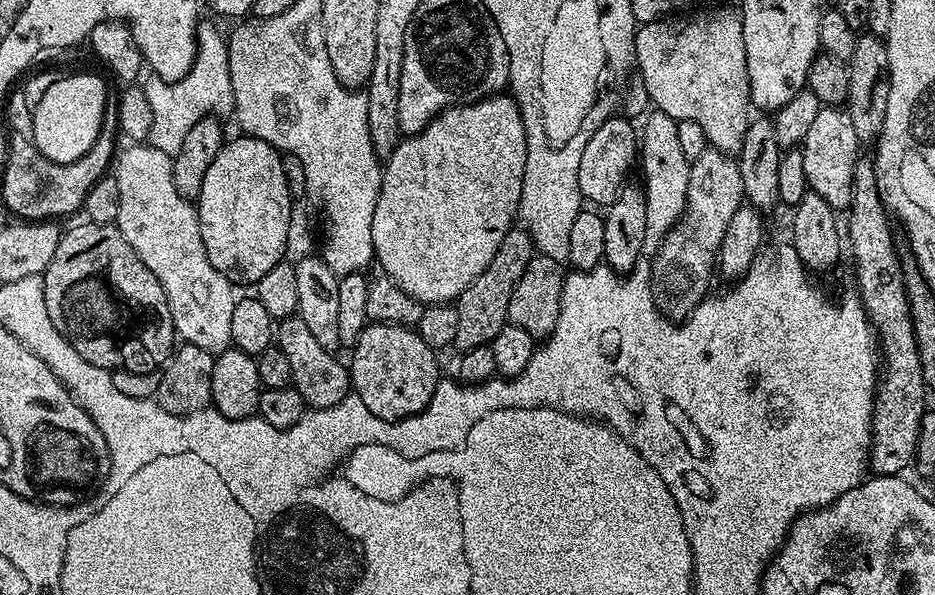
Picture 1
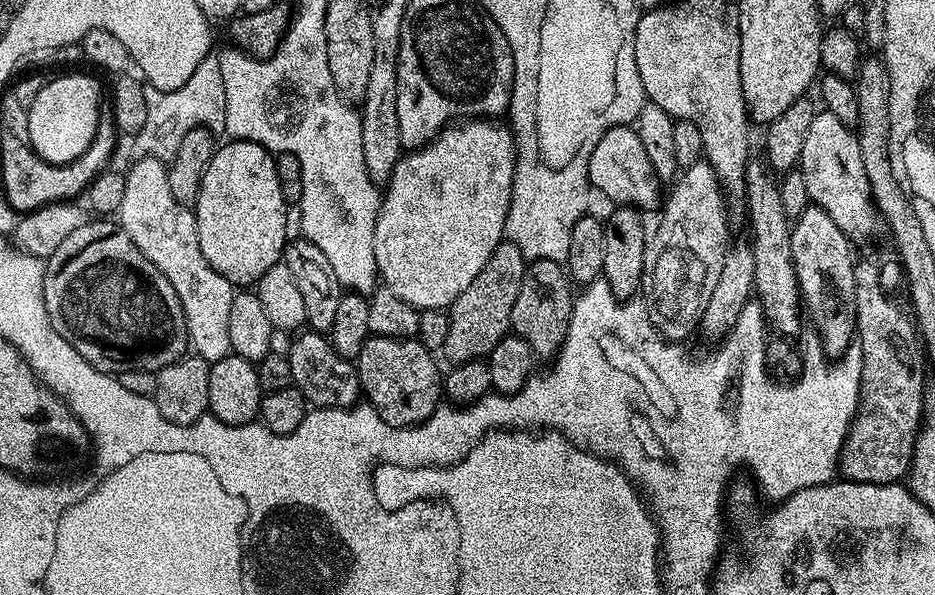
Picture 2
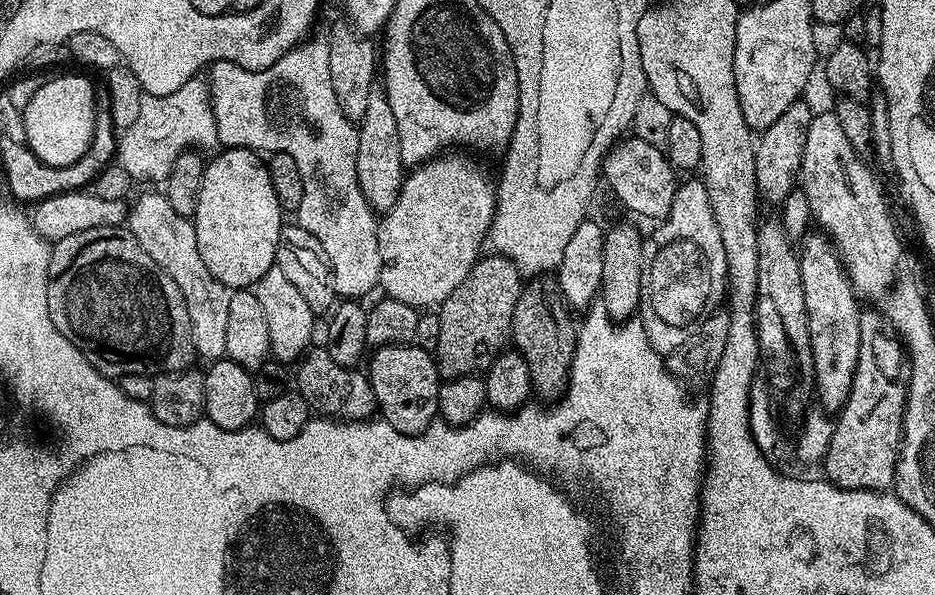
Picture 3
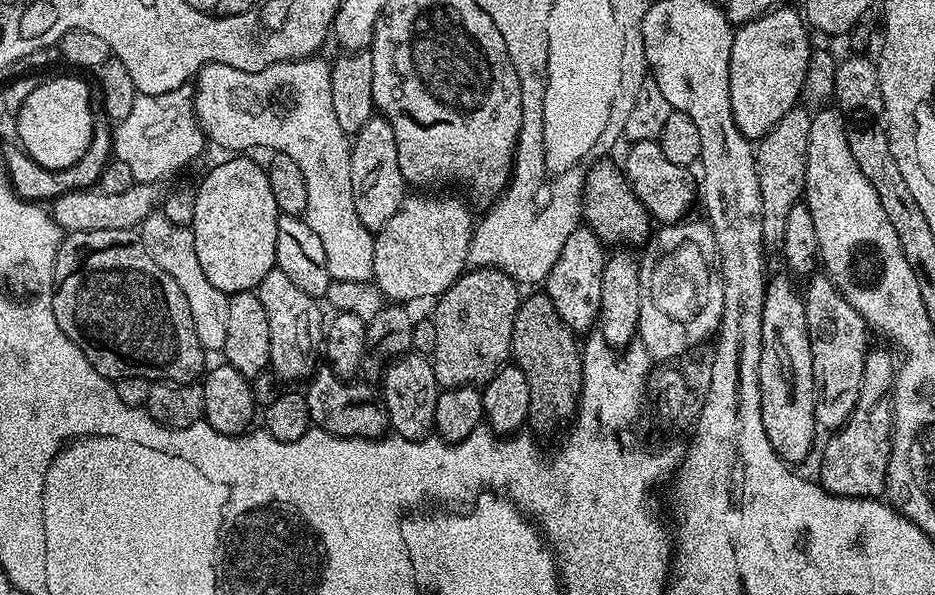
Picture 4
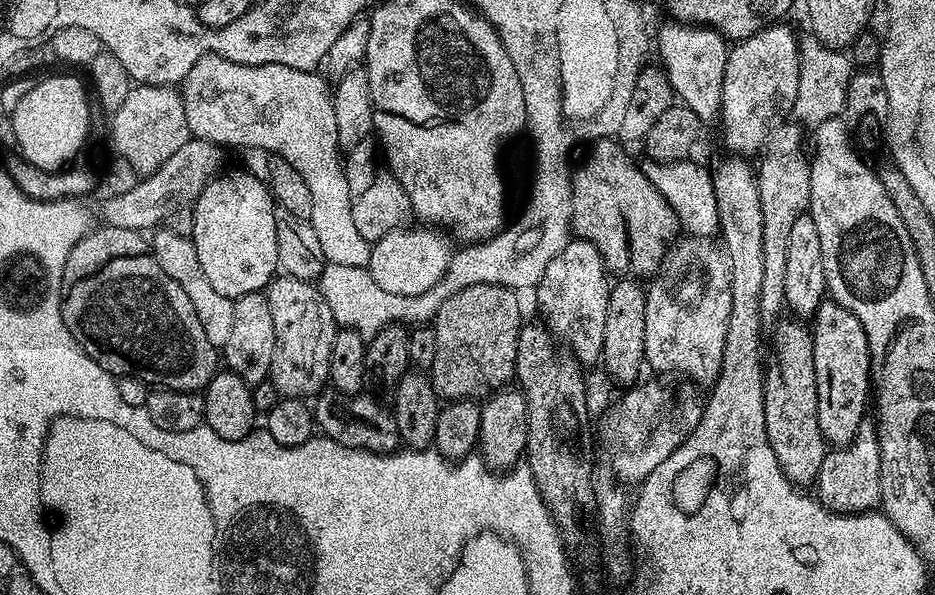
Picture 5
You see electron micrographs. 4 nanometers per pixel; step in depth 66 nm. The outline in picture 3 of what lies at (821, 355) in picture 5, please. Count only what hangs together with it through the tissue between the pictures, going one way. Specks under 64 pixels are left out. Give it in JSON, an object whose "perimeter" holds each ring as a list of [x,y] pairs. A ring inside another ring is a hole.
{"perimeter":[[[809,233],[801,241],[798,252],[799,270],[802,274],[802,294],[806,294],[806,314],[810,330],[810,346],[812,347],[812,374],[814,390],[827,413],[836,414],[843,408],[852,389],[852,375],[858,366],[858,338],[860,337],[861,301],[858,299],[852,279],[844,268],[843,260],[836,251],[835,244],[823,233]]]}

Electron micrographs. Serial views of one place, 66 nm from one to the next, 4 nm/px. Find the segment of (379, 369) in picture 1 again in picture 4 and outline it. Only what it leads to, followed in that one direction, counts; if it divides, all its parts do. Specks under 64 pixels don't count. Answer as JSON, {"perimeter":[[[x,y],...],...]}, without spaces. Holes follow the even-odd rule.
{"perimeter":[[[415,350],[406,356],[399,356],[383,369],[383,380],[382,395],[391,431],[407,440],[425,439],[433,431],[434,410],[438,406],[438,398],[442,391],[439,382],[436,381],[431,359],[421,356]]]}

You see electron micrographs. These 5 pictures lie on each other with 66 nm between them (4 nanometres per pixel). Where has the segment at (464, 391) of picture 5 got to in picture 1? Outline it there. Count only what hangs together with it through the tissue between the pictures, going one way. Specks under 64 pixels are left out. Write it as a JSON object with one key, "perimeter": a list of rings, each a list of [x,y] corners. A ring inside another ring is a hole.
{"perimeter":[[[513,226],[506,234],[506,238],[502,238],[498,254],[490,258],[490,266],[486,266],[486,270],[482,270],[476,281],[455,301],[454,306],[458,310],[458,338],[455,342],[457,349],[467,350],[491,345],[498,330],[502,330],[502,326],[509,323],[510,294],[514,294],[514,286],[518,278],[522,278],[533,255],[530,234],[524,231],[523,227]]]}

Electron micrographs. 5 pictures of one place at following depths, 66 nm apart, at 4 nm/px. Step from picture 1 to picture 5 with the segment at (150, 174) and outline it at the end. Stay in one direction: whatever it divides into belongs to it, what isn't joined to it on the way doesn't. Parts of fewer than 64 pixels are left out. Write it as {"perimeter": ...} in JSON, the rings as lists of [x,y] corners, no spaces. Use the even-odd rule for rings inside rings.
{"perimeter":[[[164,226],[153,231],[151,236],[150,251],[158,266],[162,266],[162,270],[166,270],[166,274],[170,274],[170,278],[174,278],[174,282],[178,282],[182,290],[186,290],[186,295],[194,305],[194,314],[198,314],[198,322],[202,322],[202,331],[206,334],[206,338],[210,338],[210,346],[223,350],[230,339],[234,322],[233,297],[218,294],[218,290],[214,290],[213,284],[206,279],[206,273],[202,271],[202,262],[198,262],[198,250],[194,250],[191,235],[176,233],[169,226]]]}

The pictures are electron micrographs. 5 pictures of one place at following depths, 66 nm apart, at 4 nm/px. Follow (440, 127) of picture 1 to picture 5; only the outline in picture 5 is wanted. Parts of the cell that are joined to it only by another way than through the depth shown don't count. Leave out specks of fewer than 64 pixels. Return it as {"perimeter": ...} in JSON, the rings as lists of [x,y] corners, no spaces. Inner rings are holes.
{"perimeter":[[[428,226],[395,228],[372,244],[368,273],[389,294],[417,296],[426,294],[444,275],[452,261],[453,249],[443,240],[439,231]]]}

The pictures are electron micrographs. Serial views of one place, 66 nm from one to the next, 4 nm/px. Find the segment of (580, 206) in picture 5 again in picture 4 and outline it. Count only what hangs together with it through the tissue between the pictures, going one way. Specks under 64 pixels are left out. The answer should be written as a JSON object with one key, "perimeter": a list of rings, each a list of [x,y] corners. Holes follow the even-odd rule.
{"perimeter":[[[597,162],[588,171],[588,177],[584,183],[584,210],[582,220],[589,228],[593,228],[598,238],[608,246],[632,246],[628,244],[640,244],[644,239],[651,237],[654,232],[654,221],[649,212],[644,209],[642,202],[634,194],[634,190],[628,185],[628,178],[619,167],[608,162]]]}

